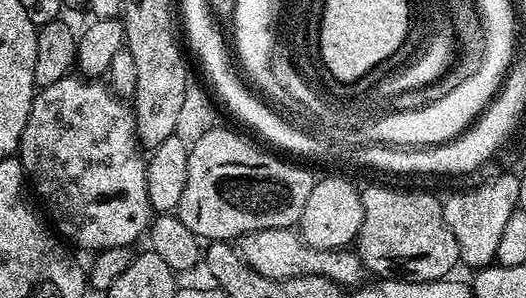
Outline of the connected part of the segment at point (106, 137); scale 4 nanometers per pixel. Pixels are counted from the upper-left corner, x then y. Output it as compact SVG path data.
M71 75L56 79L52 87L35 92L16 156L22 162L33 196L42 200L47 213L45 216L57 236L71 246L79 245L82 249L97 251L133 246L133 241L141 237L143 240L149 230L152 210L148 199L147 158L144 153L142 157L141 152L143 150L134 126L133 108L109 84L98 79L87 80L81 75Z

